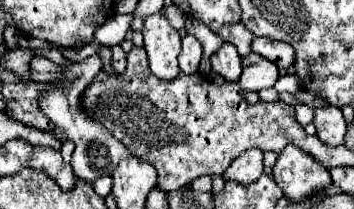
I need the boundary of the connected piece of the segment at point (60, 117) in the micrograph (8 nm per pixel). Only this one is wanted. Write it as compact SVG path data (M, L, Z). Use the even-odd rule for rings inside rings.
M93 54L93 56L85 58L83 62L67 64L65 66L67 80L63 80L61 84L55 84L55 88L51 88L49 92L43 92L39 96L39 104L43 106L43 112L59 128L61 136L75 142L71 166L83 182L95 182L101 176L111 176L121 160L133 156L119 140L111 138L111 134L107 134L107 130L103 130L103 126L99 126L97 122L87 118L85 112L81 112L81 94L87 88L87 84L91 82L91 78L95 78L101 72L101 68L103 68L103 62L101 62L99 54ZM75 78L81 78L81 80L75 80Z

